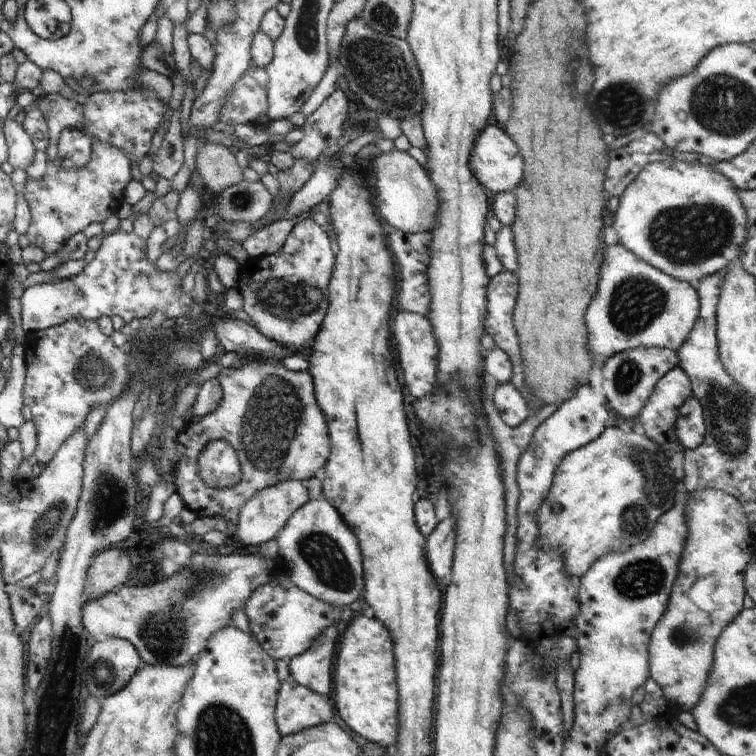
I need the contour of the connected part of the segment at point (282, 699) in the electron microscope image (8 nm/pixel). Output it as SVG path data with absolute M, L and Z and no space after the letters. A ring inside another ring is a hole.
M292 679L281 682L274 715L280 736L330 722L334 712L328 699Z

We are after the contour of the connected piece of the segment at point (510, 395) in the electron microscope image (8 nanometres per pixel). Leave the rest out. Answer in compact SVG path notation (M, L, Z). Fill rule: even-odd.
M512 383L497 384L492 402L504 424L512 428L520 426L531 415L527 402Z

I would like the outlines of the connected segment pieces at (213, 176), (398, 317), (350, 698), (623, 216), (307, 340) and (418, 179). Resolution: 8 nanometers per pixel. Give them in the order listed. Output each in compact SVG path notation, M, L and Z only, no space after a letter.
M208 142L200 145L196 154L195 166L204 180L205 190L210 189L214 192L213 194L219 195L226 187L238 184L245 179L236 157L228 147L222 144Z
M396 312L392 316L392 324L390 324L390 334L394 340L394 348L398 350L398 362L402 368L402 374L406 376L406 388L412 392L412 396L422 398L424 394L430 394L434 390L438 378L438 364L436 364L436 340L432 336L432 326L428 324L428 320L420 314L410 314L410 312Z
M356 616L337 643L333 663L334 704L342 720L366 740L380 746L396 744L396 662L392 638L374 618Z
M674 157L647 164L620 196L620 206L614 216L617 242L646 264L697 289L706 276L725 270L742 252L740 246L748 234L748 218L736 189L710 164L693 165Z
M313 218L300 220L288 234L280 252L264 258L249 258L241 265L236 289L244 298L242 310L266 338L296 350L310 346L320 332L328 308L332 270L334 254L325 228Z
M396 149L385 152L370 160L374 186L373 204L377 215L387 228L394 228L405 233L429 233L436 226L438 212L438 190L432 184L427 170L422 167L408 152Z

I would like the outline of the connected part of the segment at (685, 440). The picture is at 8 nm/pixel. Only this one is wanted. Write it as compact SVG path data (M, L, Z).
M691 396L680 408L676 418L676 438L685 449L693 449L704 442L706 422L701 400Z

